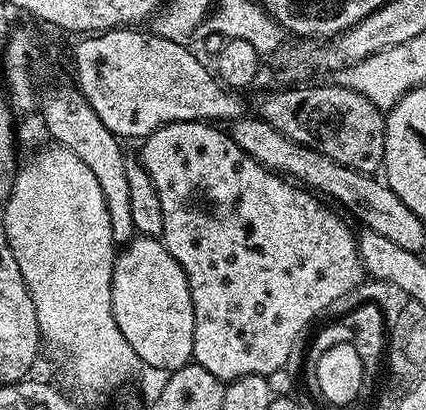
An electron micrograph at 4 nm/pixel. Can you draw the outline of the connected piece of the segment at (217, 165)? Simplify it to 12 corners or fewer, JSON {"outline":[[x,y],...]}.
{"outline":[[209,121],[140,144],[192,362],[275,373],[357,235]]}

